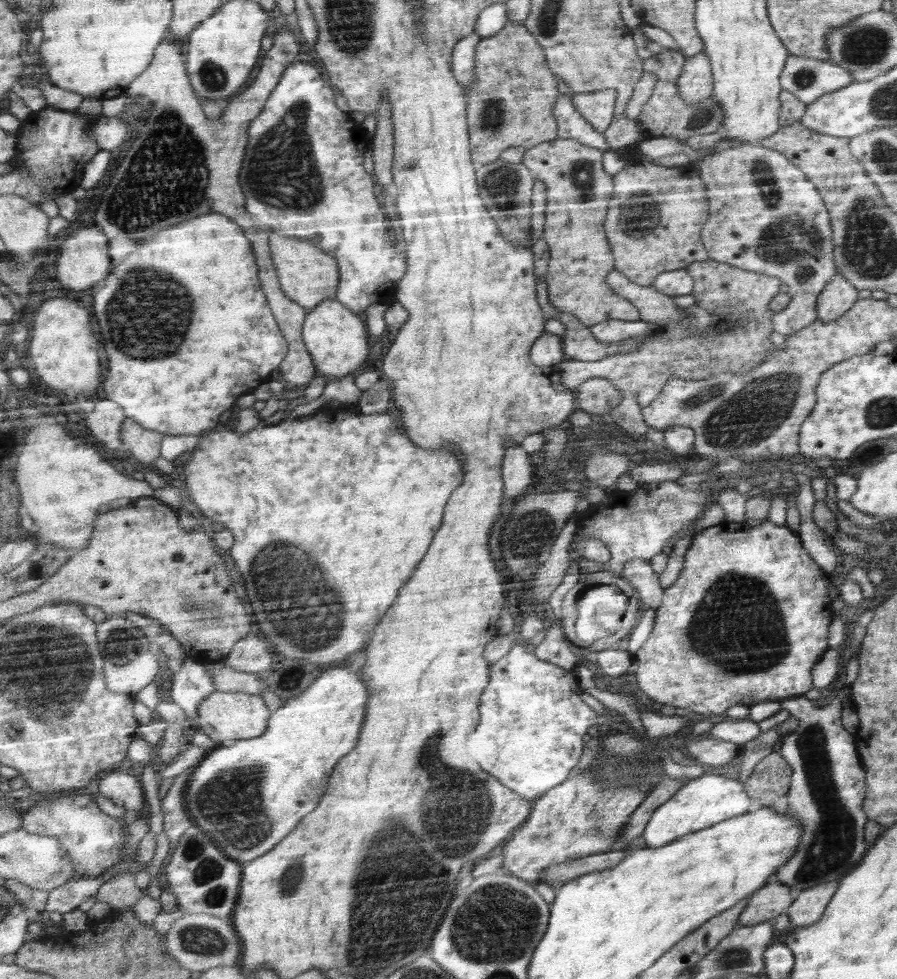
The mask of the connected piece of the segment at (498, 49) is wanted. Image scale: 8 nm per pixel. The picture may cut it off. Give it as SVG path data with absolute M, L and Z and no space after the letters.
M506 23L502 30L490 37L481 38L476 45L476 66L474 84L468 90L467 126L470 130L472 161L488 165L502 158L508 148L525 147L549 142L558 136L558 121L554 118L554 103L558 97L558 82L548 69L547 56L543 45L523 24Z

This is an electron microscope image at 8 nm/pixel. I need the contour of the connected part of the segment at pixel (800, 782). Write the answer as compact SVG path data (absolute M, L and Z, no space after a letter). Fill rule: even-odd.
M845 686L830 704L823 707L813 708L811 701L802 696L781 701L781 708L790 712L799 722L793 733L785 735L780 754L792 767L793 774L787 792L788 808L784 815L796 817L802 823L802 840L798 844L796 854L776 870L776 878L795 894L812 889L816 885L832 882L836 878L843 878L858 864L858 860L862 860L866 852L864 824L869 820L866 818L867 813L862 812L862 802L867 798L867 772L862 768L863 762L860 762L854 738L846 730L842 730L840 724L842 702L848 698L850 687Z

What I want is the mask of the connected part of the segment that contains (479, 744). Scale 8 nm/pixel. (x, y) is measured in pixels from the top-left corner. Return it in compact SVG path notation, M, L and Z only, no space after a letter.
M515 633L510 638L512 642L508 654L490 665L491 681L488 692L483 692L484 704L480 704L480 712L484 712L484 724L472 732L472 740L468 740L468 752L480 764L480 768L484 768L484 772L534 802L538 796L543 796L568 780L570 772L580 762L588 728L595 726L600 716L582 701L582 690L572 670L538 659L536 654L526 650L526 643L519 641Z

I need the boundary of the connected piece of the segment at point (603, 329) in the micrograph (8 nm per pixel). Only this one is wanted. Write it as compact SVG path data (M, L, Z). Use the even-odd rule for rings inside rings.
M608 319L594 326L590 326L592 335L604 342L616 342L628 337L648 336L658 330L658 325L644 320L625 321L622 319Z

